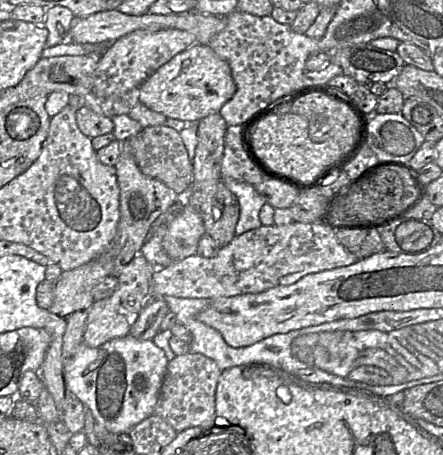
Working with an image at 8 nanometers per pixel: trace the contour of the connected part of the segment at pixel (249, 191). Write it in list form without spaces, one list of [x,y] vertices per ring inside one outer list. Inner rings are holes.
[[[233,180],[232,186],[240,205],[239,220],[235,228],[237,236],[262,225],[259,212],[266,201],[258,194],[253,185]]]

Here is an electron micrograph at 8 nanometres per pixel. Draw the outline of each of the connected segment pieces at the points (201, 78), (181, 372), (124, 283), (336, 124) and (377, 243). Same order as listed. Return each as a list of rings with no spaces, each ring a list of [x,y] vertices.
[[[195,43],[158,68],[138,87],[138,91],[139,102],[147,108],[163,114],[167,118],[185,122],[199,122],[210,114],[219,113],[221,107],[235,94],[236,84],[229,64],[208,45]]]
[[[189,352],[168,362],[154,414],[166,420],[177,432],[191,427],[209,427],[215,422],[215,398],[222,371],[203,354]]]
[[[140,252],[116,272],[114,276],[117,278],[118,284],[113,294],[103,300],[95,301],[89,311],[83,336],[83,343],[86,346],[96,348],[112,339],[129,334],[143,308],[144,300],[152,301],[154,299],[150,294],[150,279],[153,272],[154,267]]]
[[[313,92],[299,98],[286,110],[267,116],[251,131],[255,153],[269,168],[304,183],[314,182],[324,168],[335,162],[352,146],[358,120],[344,103]]]
[[[353,227],[336,231],[343,247],[358,259],[364,259],[384,250],[378,227]]]

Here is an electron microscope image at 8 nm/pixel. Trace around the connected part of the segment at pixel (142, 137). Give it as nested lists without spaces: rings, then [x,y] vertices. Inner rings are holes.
[[[167,126],[143,128],[128,139],[135,162],[142,173],[161,181],[179,196],[184,196],[193,182],[193,167],[179,132]]]

